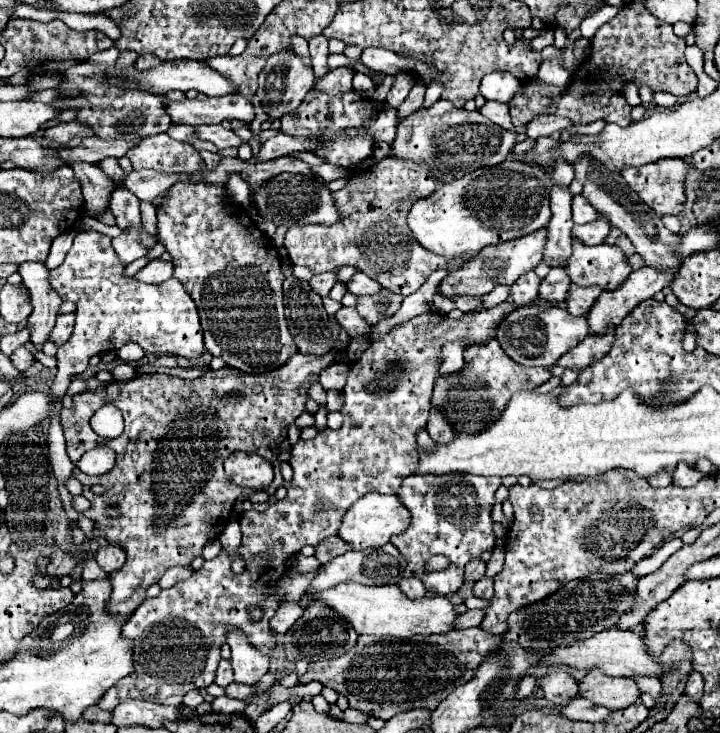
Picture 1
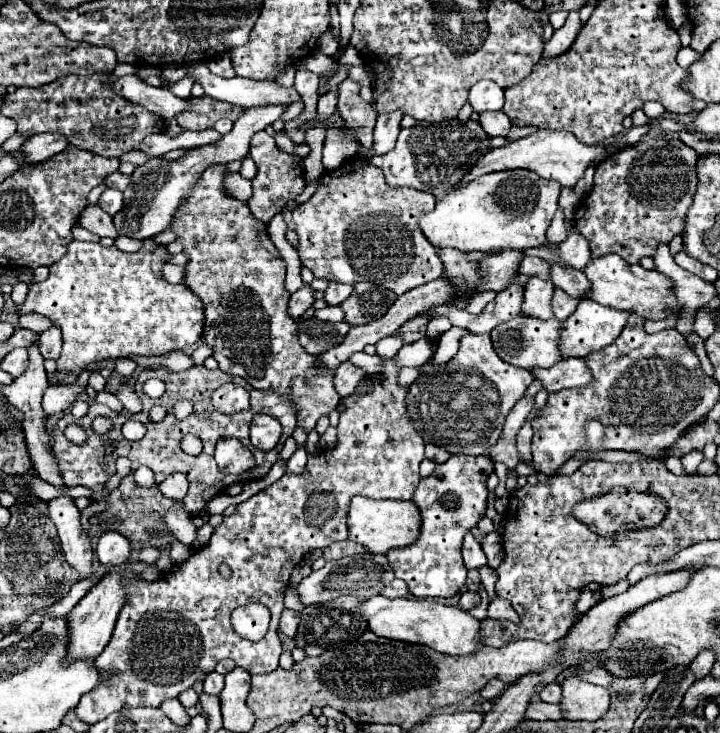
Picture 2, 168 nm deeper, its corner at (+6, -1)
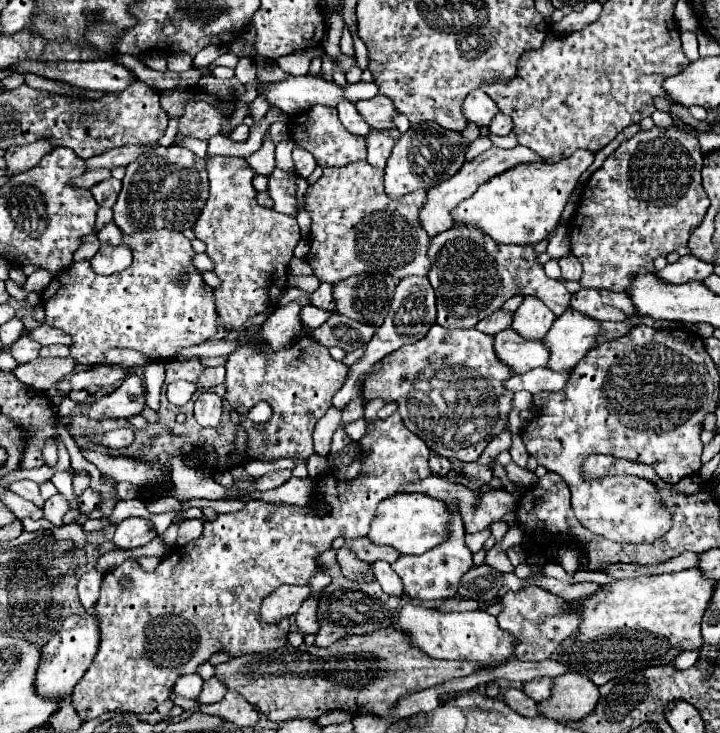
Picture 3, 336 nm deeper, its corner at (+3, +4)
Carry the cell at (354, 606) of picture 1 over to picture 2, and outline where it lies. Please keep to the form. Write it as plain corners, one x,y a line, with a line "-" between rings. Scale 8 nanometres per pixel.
376,595
376,597
364,599
362,603
358,603
356,611
368,621
370,631
378,637
428,645
428,647
434,647
448,655
468,655
480,643
480,639
478,639
480,621
470,617
466,611
462,611
458,607
444,605
438,601
410,599
410,597
388,599
384,595

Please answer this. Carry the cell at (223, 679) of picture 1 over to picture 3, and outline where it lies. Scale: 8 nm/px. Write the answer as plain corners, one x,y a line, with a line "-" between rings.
209,678
209,680
203,682
203,690
195,698
195,702
199,702
199,704
215,704
215,702
221,702
225,698
225,694
227,694
225,686
221,686
221,682
217,682
217,678

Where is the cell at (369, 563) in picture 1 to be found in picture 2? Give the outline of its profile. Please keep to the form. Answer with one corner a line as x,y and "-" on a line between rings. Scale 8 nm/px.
358,553
352,557
342,557
336,561
328,561
322,569
312,571
308,577
304,577
298,583
298,595
304,605
316,605
326,603
330,599
336,599
340,595
354,595
354,597
374,597
382,591
384,585
388,585
394,579
394,571
390,567
390,561
386,555
374,555
374,553

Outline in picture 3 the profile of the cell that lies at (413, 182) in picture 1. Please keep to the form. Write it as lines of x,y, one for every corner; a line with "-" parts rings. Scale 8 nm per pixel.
365,160
337,168
323,168
323,176
307,188
307,196
305,196
307,210
313,218
311,236
309,236
311,250
307,254
307,262
313,268
313,274
327,284
335,284
339,280
363,272
389,274
397,280
405,276
427,276
429,274
427,250
431,240
417,222
417,214
425,202
425,194
427,194
425,190
415,190
413,194
407,194
397,202
389,200
389,196
383,190
383,172
373,170
373,166
369,166
369,162

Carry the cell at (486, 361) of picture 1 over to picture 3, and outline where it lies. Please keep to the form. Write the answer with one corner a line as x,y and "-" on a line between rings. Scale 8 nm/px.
433,326
429,334
415,344
407,344
401,350
385,356
377,362
363,382
363,398
371,402
381,398
385,404
395,402
399,414
403,414
405,426
417,434
435,456
449,460
475,462
487,444
505,430
507,412
511,408
513,392
503,388
503,382
511,376
511,370
501,364
493,354
493,336
481,334
475,328
469,330
445,330
443,326

